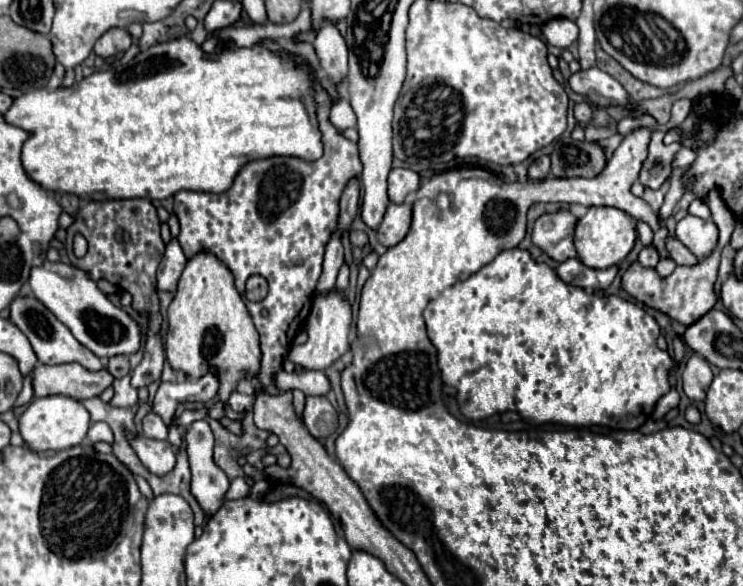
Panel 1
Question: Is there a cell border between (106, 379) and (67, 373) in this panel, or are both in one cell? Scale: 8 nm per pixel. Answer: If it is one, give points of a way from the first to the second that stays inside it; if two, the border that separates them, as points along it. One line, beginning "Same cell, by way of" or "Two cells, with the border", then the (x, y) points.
Same cell, by way of (87, 378)

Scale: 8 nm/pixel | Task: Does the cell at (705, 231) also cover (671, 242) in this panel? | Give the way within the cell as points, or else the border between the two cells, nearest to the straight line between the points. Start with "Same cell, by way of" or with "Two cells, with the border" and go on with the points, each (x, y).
Two cells, with the border (673, 232), (673, 234), (676, 235), (676, 237), (698, 258), (698, 260)

